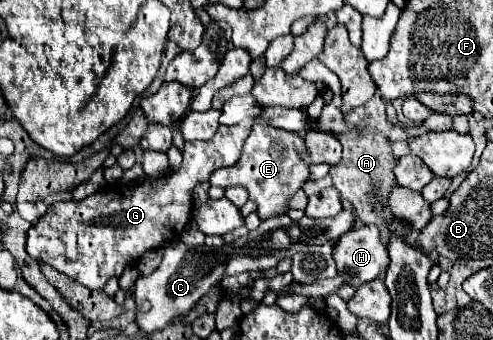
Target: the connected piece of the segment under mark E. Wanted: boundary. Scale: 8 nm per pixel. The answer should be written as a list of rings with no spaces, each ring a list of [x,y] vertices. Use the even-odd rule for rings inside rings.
[[[260,120],[254,124],[254,128],[244,144],[240,160],[234,166],[212,172],[210,184],[220,186],[220,188],[246,186],[254,194],[262,192],[262,208],[256,210],[262,220],[278,216],[278,214],[286,214],[288,198],[298,188],[302,188],[302,184],[308,180],[308,164],[302,162],[302,158],[300,158],[300,152],[304,152],[304,150],[306,150],[304,140],[298,134],[268,126],[264,120]]]

